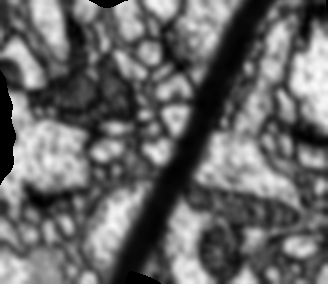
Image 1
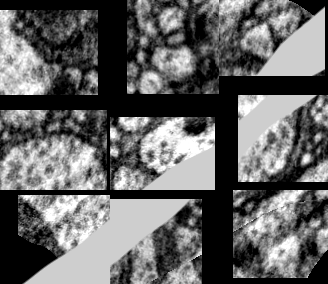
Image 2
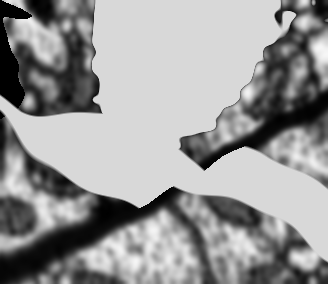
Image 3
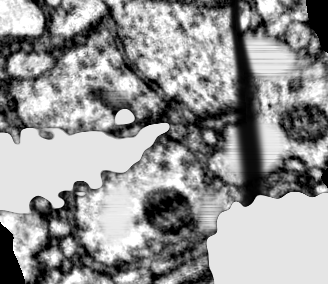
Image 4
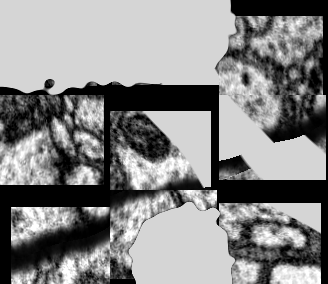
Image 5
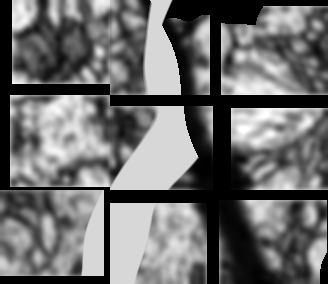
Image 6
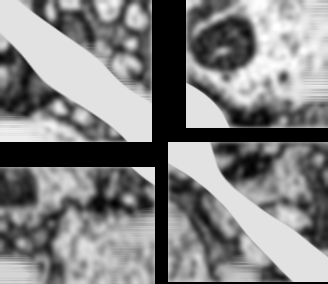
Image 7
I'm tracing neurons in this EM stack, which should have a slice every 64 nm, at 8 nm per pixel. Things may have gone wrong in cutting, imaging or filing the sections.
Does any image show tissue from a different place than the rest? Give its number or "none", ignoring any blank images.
none

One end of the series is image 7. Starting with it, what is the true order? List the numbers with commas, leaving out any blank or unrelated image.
7, 6, 5, 4, 3, 2, 1

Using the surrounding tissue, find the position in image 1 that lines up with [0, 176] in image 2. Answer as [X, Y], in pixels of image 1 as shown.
[97, 253]

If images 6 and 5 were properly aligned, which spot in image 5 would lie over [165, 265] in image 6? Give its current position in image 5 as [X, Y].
[124, 217]

